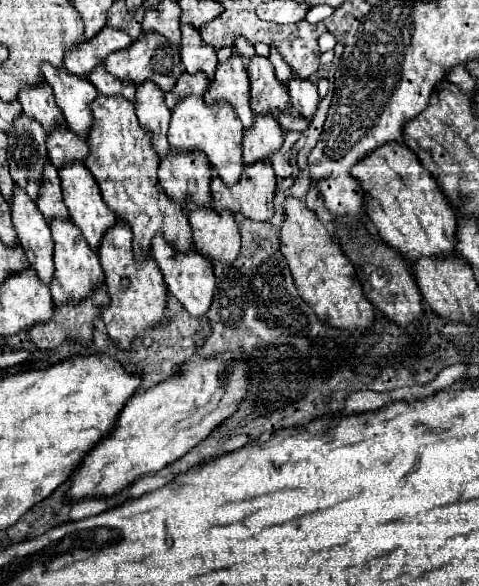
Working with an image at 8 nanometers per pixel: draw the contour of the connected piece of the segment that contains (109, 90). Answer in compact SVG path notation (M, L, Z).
M98 65L98 69L94 69L94 73L90 73L88 79L94 83L94 87L98 89L100 95L106 95L106 97L122 95L122 97L126 97L128 101L134 103L136 85L130 85L130 81L118 81L114 75L110 75L106 71L104 65Z

